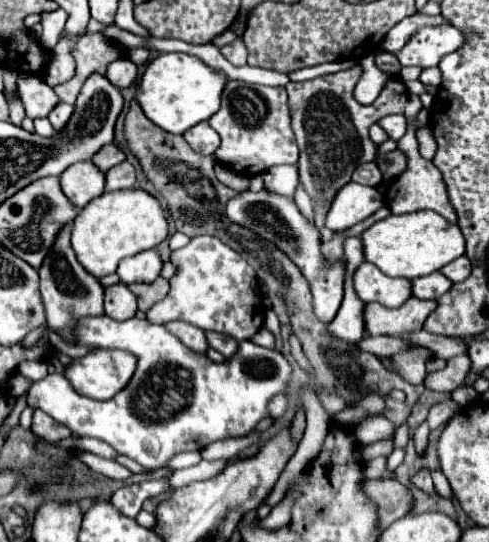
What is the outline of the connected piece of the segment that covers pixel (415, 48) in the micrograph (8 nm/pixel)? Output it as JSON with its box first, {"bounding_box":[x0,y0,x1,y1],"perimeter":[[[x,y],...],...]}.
{"bounding_box":[396,27,466,67],"perimeter":[[[430,27],[428,31],[420,31],[408,41],[404,51],[398,51],[396,57],[404,67],[436,67],[440,59],[448,53],[458,51],[466,41],[466,35],[456,27]]]}

